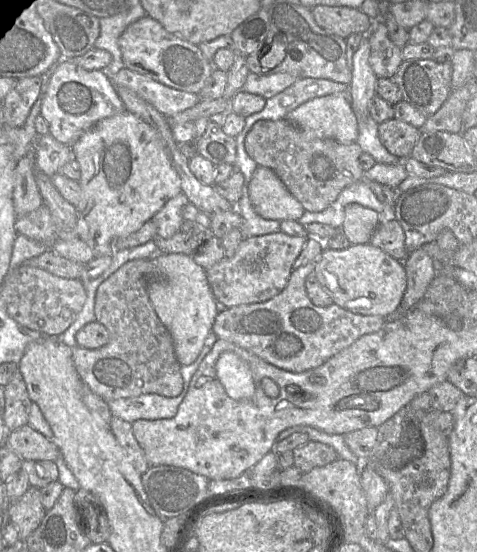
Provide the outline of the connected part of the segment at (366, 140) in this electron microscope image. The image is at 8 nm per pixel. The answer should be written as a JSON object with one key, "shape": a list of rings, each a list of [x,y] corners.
{"shape":[[[370,116],[359,117],[357,123],[358,137],[356,143],[364,153],[372,156],[376,163],[391,165],[403,161],[390,154],[381,144],[378,136],[378,124]]]}

